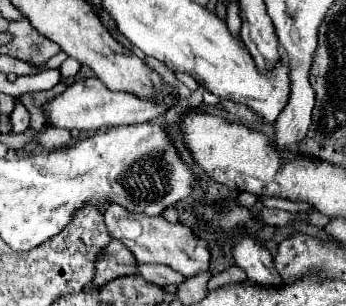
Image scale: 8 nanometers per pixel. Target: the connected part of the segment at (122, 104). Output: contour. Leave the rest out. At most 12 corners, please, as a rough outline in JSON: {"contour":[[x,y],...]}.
{"contour":[[98,77],[68,85],[48,125],[96,133],[146,123],[166,107],[114,93]]}

